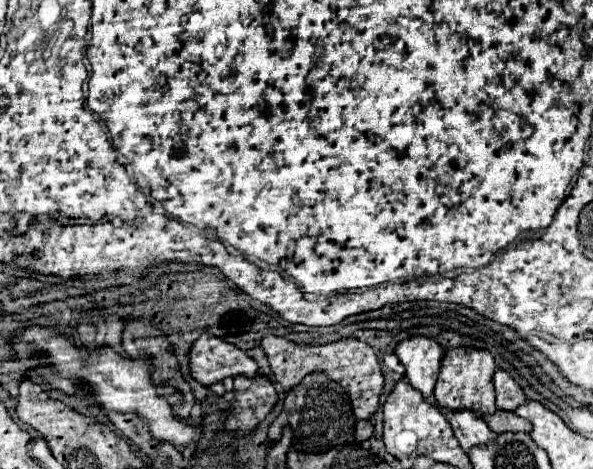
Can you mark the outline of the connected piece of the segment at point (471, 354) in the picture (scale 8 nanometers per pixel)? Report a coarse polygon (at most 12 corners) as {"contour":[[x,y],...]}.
{"contour":[[449,349],[435,405],[497,411],[489,351]]}

